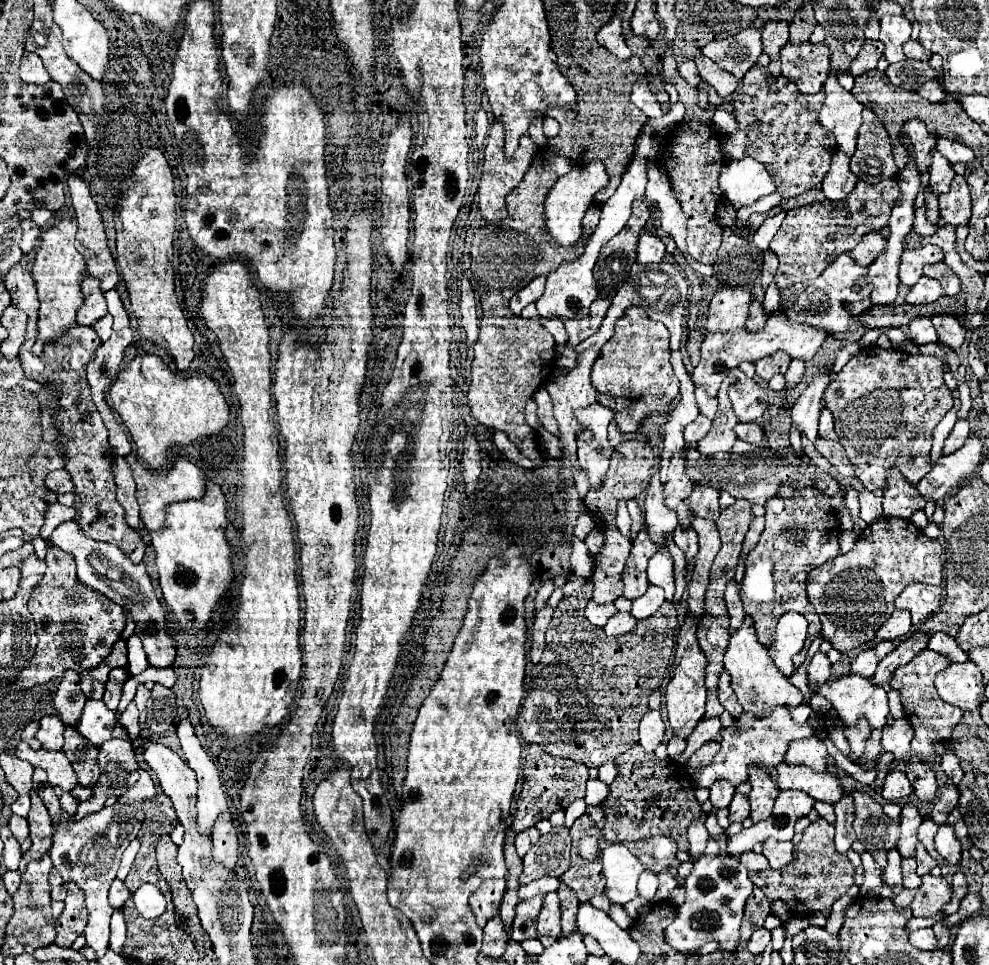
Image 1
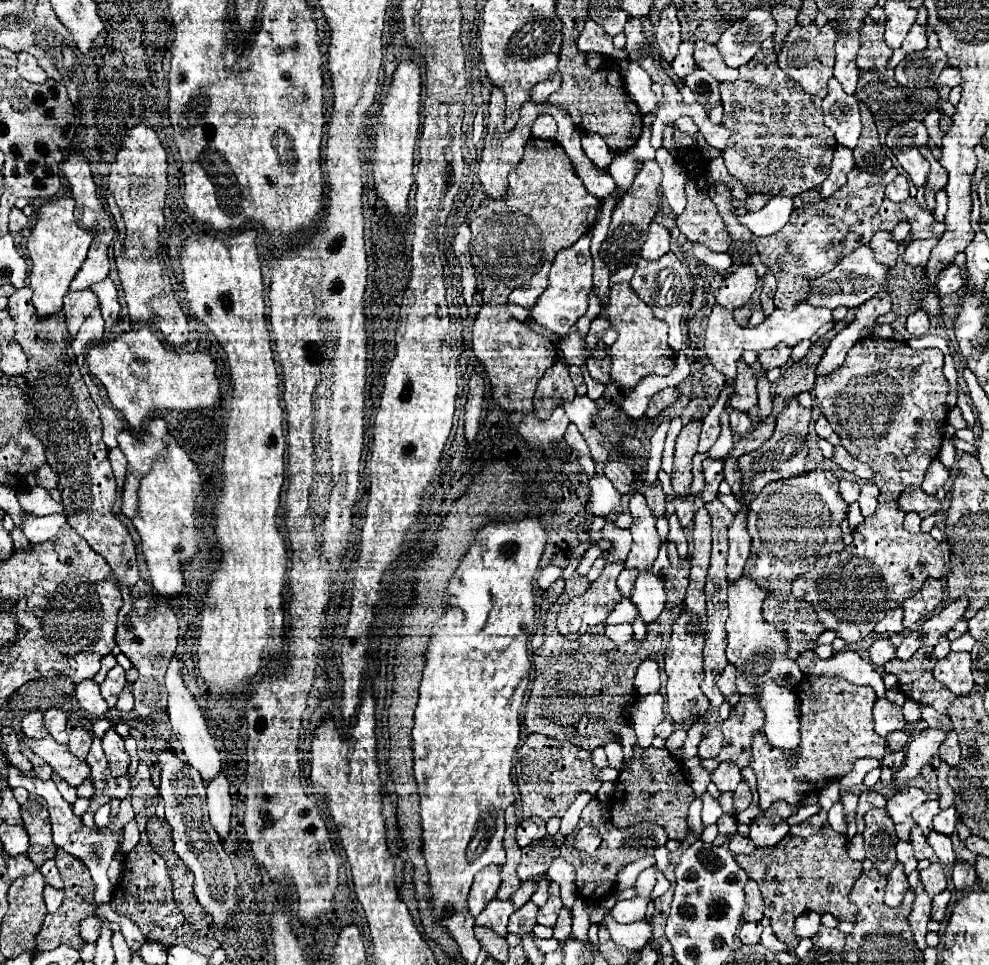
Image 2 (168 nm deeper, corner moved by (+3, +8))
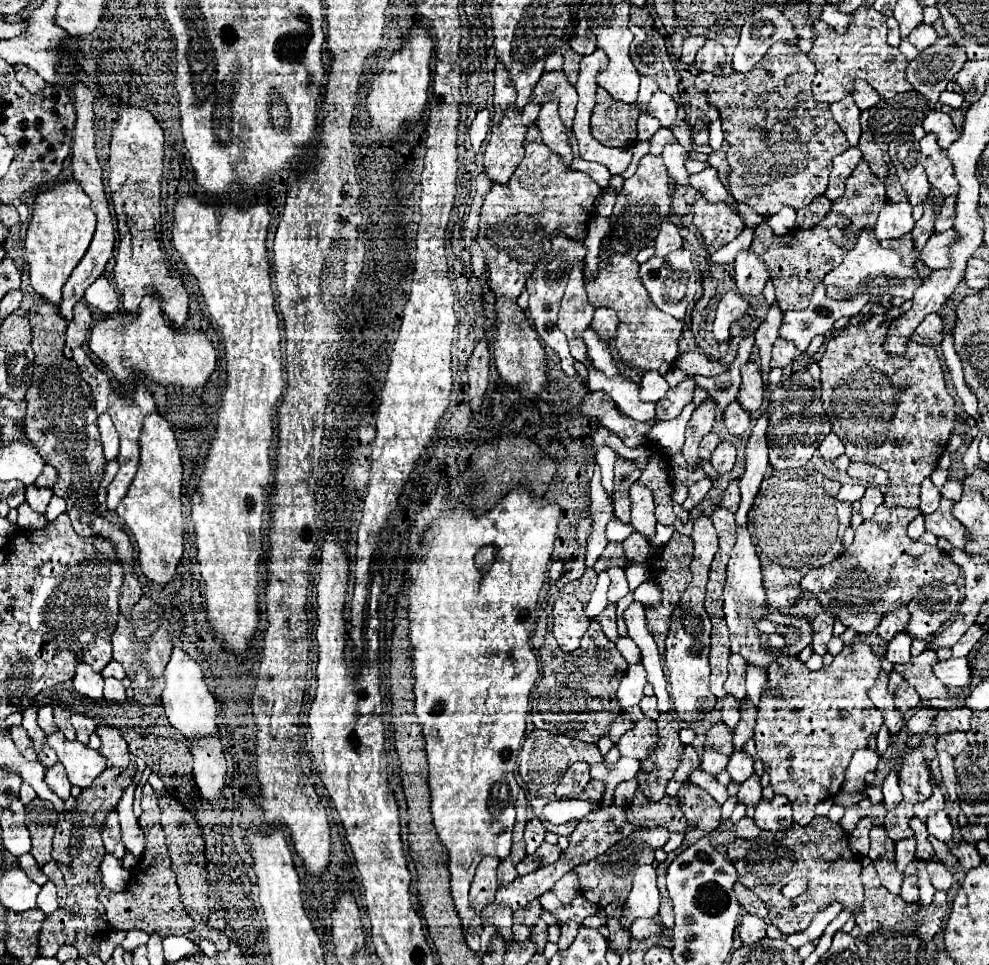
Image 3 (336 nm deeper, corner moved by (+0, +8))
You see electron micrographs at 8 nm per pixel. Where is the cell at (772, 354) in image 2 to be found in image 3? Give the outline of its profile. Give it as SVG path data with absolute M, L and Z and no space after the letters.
M779 338L773 344L773 356L771 356L771 368L783 368L787 364L791 364L797 356L797 348L793 342L787 342L783 338Z

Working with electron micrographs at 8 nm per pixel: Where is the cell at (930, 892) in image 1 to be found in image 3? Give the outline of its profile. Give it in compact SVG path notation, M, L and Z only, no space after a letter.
M929 862L927 870L929 870L929 878L931 878L931 884L935 886L935 890L949 890L951 888L953 876L945 864Z

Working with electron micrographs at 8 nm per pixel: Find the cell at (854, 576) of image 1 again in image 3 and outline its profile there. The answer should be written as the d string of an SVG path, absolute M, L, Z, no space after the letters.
M881 504L875 516L855 530L855 538L845 554L831 564L809 570L801 580L801 588L815 594L835 620L861 634L873 632L885 614L907 606L921 586L935 580L955 582L959 566L949 554L943 556L937 546L913 542L907 536L909 522L919 514L919 508L887 508Z

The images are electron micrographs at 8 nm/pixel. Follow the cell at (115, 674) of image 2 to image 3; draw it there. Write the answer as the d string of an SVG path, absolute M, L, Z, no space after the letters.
M105 678L105 698L111 702L123 702L125 700L125 686L117 678Z

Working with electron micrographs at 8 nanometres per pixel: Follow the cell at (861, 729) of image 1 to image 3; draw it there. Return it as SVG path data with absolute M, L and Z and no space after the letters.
M853 642L837 654L829 668L811 672L797 656L779 656L767 670L769 686L781 686L781 696L775 698L771 692L761 696L757 706L757 724L755 724L755 746L759 760L763 762L765 772L771 778L771 788L775 794L785 794L793 806L793 822L807 826L815 818L817 802L833 798L843 784L845 770L855 750L867 748L871 738L877 738L877 732L883 724L881 712L873 706L869 698L869 688L875 686L881 672L881 660L871 652L871 646L865 642Z

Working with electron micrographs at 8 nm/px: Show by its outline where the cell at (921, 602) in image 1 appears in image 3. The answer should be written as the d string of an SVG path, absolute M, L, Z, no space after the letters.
M933 582L923 586L907 604L911 614L907 632L915 638L927 638L935 634L941 628L941 624L953 618L959 600L961 594L955 584Z

